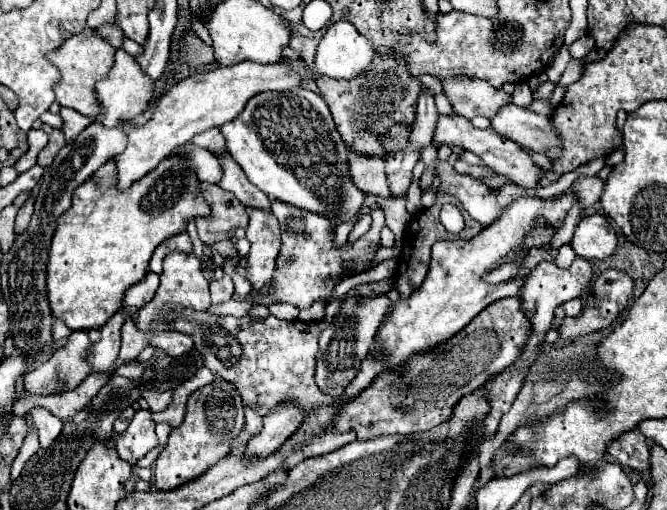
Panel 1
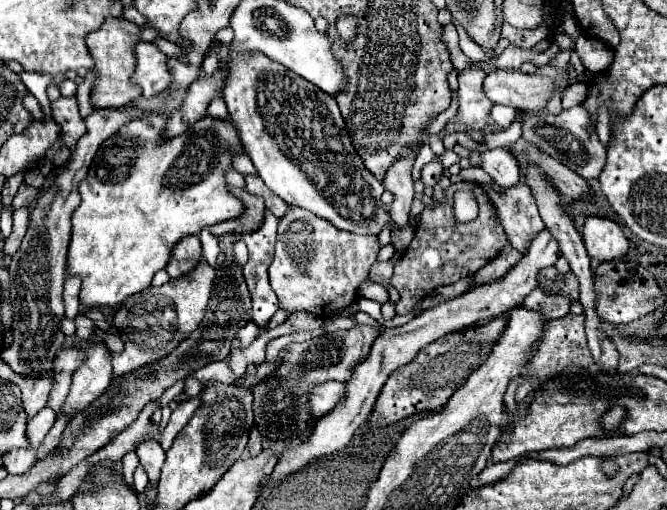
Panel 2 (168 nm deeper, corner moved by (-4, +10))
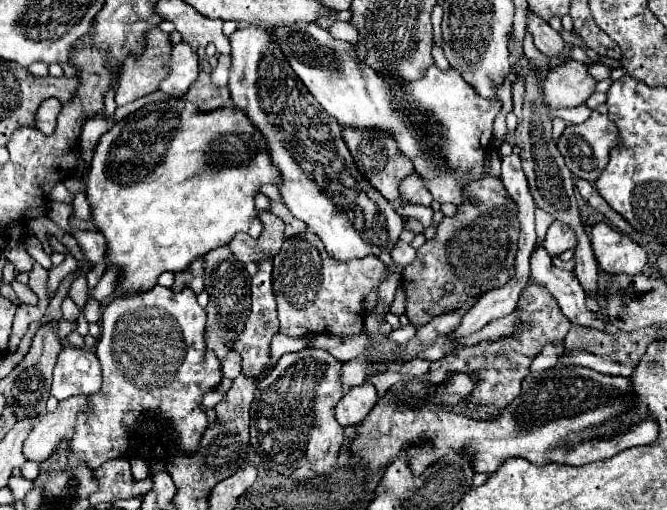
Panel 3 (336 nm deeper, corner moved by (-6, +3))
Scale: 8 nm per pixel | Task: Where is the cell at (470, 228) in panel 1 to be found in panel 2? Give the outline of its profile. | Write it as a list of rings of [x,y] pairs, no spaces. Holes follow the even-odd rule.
[[[461,182],[449,186],[449,190],[445,192],[445,202],[433,202],[433,206],[425,206],[415,226],[415,238],[411,240],[405,254],[395,264],[391,284],[401,296],[397,302],[397,314],[407,314],[409,310],[413,310],[417,300],[423,294],[431,292],[433,288],[453,284],[467,274],[475,274],[481,266],[493,260],[507,246],[507,236],[499,226],[495,210],[489,204],[489,198],[485,198],[483,190],[475,188],[475,198],[479,202],[479,216],[469,224],[461,224],[453,216],[451,206],[455,190],[461,190]]]

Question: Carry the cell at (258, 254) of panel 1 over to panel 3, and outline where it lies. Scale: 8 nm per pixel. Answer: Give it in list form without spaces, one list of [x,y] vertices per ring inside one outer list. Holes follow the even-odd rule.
[[[271,261],[259,263],[259,271],[257,275],[253,275],[253,285],[251,285],[251,299],[253,299],[253,307],[251,307],[251,315],[245,321],[243,331],[239,333],[239,337],[233,341],[233,349],[241,355],[241,373],[247,379],[259,379],[263,375],[263,371],[267,371],[271,367],[271,337],[279,331],[279,319],[277,319],[277,309],[275,309],[275,297],[273,297],[273,289],[271,289]]]

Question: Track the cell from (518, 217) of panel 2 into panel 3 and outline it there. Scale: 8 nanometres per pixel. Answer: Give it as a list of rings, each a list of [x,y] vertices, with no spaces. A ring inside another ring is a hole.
[[[539,247],[531,257],[531,277],[545,285],[553,299],[559,303],[563,315],[577,325],[607,331],[607,321],[603,315],[593,313],[585,305],[585,291],[571,271],[563,271],[551,265],[551,255]]]

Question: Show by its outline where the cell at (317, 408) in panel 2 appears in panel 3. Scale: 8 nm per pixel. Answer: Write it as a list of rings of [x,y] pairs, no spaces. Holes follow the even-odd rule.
[[[371,383],[355,387],[347,395],[343,395],[341,401],[337,403],[335,419],[343,427],[357,425],[357,423],[361,423],[369,415],[369,411],[375,407],[377,399],[379,399],[377,389]]]

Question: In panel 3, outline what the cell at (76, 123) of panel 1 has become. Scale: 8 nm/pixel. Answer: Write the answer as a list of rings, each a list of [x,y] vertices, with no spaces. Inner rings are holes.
[[[49,97],[47,101],[43,101],[43,105],[39,105],[37,109],[37,129],[45,135],[51,135],[57,123],[57,115],[61,111],[61,101],[55,97]]]

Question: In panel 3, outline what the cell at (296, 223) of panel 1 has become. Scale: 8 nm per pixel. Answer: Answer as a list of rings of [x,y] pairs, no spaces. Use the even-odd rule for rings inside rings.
[[[303,233],[293,239],[285,239],[279,255],[273,259],[273,293],[277,299],[277,311],[281,321],[281,333],[293,337],[305,337],[309,333],[329,333],[337,337],[359,335],[365,321],[365,297],[379,287],[379,281],[387,275],[387,267],[379,257],[363,257],[347,263],[331,259],[315,233]]]

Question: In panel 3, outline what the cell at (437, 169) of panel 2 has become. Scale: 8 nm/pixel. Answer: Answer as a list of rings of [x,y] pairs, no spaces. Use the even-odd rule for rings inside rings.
[[[419,175],[405,177],[399,185],[399,193],[401,193],[403,201],[413,203],[413,205],[431,205],[431,201],[433,201],[431,193],[425,189],[423,179]]]

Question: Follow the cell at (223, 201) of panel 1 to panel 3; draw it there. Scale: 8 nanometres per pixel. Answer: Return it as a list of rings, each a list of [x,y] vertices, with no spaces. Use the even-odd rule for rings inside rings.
[[[259,213],[259,217],[261,217],[263,227],[265,227],[261,237],[253,239],[253,237],[247,237],[245,233],[239,233],[229,243],[229,249],[243,263],[273,259],[279,253],[281,243],[285,241],[285,235],[283,235],[285,225],[283,225],[283,221],[277,215],[273,215],[273,213]]]

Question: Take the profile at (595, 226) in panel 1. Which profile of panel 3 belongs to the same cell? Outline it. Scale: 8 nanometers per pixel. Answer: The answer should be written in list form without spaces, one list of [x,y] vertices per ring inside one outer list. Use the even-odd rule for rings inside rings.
[[[597,223],[591,229],[591,245],[599,267],[611,275],[635,275],[647,265],[645,249],[607,223]]]

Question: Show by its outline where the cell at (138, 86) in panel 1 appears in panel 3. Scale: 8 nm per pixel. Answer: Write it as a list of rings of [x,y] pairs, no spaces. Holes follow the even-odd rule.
[[[187,43],[173,45],[171,71],[169,77],[161,83],[161,91],[171,97],[183,97],[183,93],[187,93],[187,89],[197,81],[197,75],[199,75],[197,53]]]

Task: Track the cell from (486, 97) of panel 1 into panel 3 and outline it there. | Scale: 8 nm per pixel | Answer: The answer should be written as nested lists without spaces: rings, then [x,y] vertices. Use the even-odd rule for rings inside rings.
[[[567,61],[549,71],[541,89],[549,109],[563,109],[583,105],[595,93],[595,85],[597,81],[587,73],[585,63]]]

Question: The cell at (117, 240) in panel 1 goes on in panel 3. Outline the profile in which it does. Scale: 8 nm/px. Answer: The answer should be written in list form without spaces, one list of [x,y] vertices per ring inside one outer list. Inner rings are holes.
[[[171,99],[171,101],[161,101],[155,105],[143,105],[141,109],[137,109],[123,121],[117,121],[107,133],[101,135],[101,139],[95,147],[93,161],[91,161],[91,171],[87,175],[87,201],[93,209],[95,225],[107,239],[107,265],[117,265],[123,271],[121,287],[125,291],[147,291],[157,283],[157,277],[163,271],[177,273],[177,271],[187,269],[191,261],[203,257],[211,249],[227,245],[237,233],[247,233],[251,237],[259,237],[263,231],[263,225],[259,221],[259,213],[255,209],[253,199],[259,193],[261,185],[267,185],[267,183],[277,185],[277,181],[279,181],[279,169],[275,169],[275,165],[271,165],[267,143],[263,141],[263,135],[255,129],[255,125],[251,125],[251,121],[247,121],[247,115],[241,109],[235,109],[231,105],[231,107],[219,107],[215,111],[203,113],[197,105],[191,105],[183,99]]]

